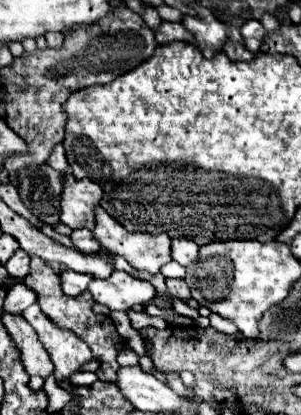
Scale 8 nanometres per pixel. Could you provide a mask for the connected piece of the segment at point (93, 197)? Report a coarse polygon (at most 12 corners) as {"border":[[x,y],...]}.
{"border":[[66,174],[60,220],[96,228],[102,188]]}

